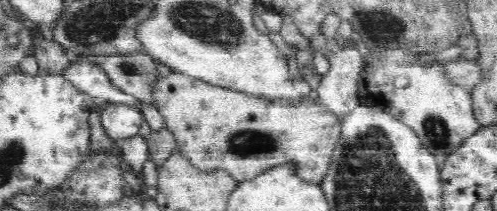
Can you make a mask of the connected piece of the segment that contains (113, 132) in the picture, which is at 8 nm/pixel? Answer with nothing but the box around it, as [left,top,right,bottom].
[98,103,142,139]

